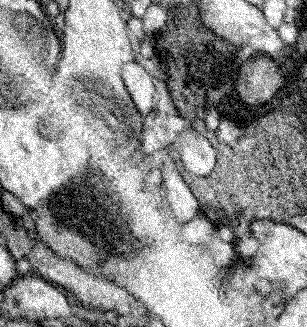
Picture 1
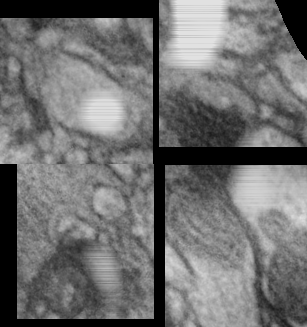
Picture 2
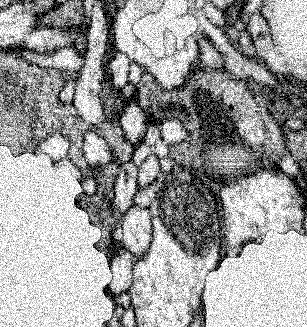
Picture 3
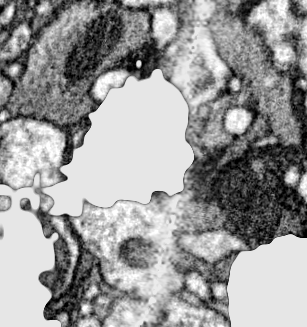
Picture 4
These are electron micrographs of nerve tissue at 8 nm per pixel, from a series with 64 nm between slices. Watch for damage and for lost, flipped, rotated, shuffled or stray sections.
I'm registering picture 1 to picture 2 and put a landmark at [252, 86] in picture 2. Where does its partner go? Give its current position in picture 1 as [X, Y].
[37, 248]

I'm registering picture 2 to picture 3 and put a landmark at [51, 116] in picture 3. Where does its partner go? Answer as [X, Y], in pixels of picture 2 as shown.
[44, 190]

